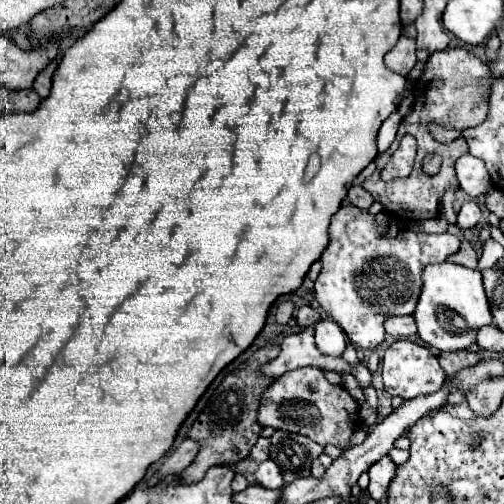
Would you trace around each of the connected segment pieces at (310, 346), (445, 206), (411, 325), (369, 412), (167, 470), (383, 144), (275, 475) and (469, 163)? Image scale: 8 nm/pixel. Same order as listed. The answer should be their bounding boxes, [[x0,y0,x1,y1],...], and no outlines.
[[261,325,371,386],[441,187,457,224],[385,315,417,337],[359,403,379,427],[157,439,197,479],[377,111,401,153],[255,459,283,489],[455,153,493,199]]

